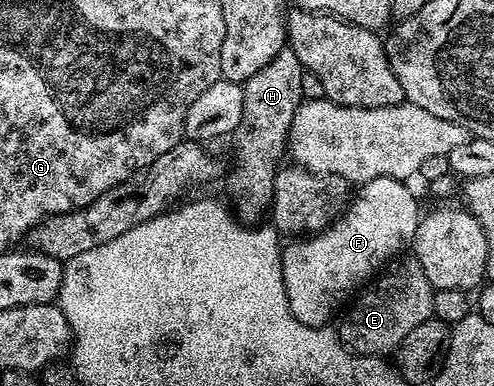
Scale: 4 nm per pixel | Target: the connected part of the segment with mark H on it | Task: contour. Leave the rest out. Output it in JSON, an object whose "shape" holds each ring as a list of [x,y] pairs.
{"shape":[[[286,46],[279,50],[279,54],[275,54],[275,58],[271,58],[271,62],[267,62],[267,66],[263,66],[263,70],[259,70],[259,74],[251,74],[251,78],[243,85],[243,118],[239,118],[239,126],[235,126],[231,137],[233,148],[237,151],[237,165],[230,172],[228,169],[223,180],[226,190],[237,199],[235,212],[242,221],[260,221],[257,219],[260,218],[261,211],[264,208],[266,211],[273,203],[273,183],[278,174],[277,167],[282,163],[281,155],[286,155],[291,122],[303,102],[301,87],[305,72],[299,58],[295,58],[295,54]]]}

